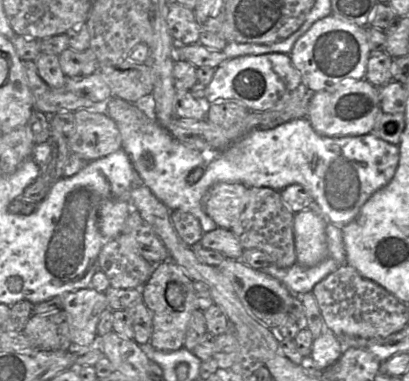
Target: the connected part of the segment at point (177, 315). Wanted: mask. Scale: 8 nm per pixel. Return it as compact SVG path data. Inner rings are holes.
M168 260L157 264L149 279L141 288L142 299L151 313L153 332L149 343L158 351L171 352L183 347L185 333L193 312L198 308L194 280L173 261ZM177 282L183 288L183 304L172 307L166 300L165 291L168 283Z

